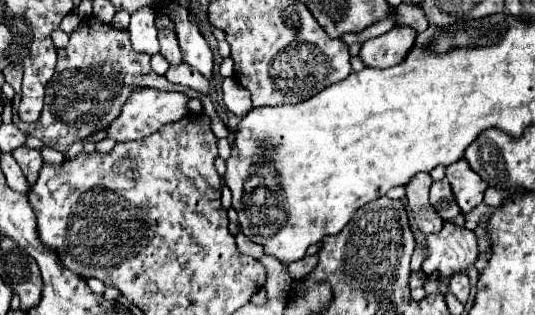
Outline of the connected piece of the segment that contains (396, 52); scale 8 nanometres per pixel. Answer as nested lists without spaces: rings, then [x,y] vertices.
[[[399,25],[381,37],[365,41],[359,57],[367,67],[375,69],[387,69],[399,65],[399,61],[403,61],[403,57],[407,57],[407,53],[411,51],[415,37],[417,31],[413,27]]]

